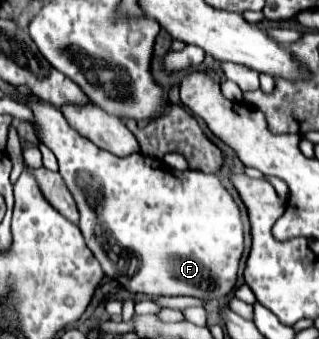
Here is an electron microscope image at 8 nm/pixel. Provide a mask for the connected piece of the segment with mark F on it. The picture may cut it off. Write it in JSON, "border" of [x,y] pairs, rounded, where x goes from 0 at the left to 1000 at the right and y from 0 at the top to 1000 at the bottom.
{"border":[[[91,295],[91,319],[110,336],[116,413],[160,437],[179,460],[185,513],[229,572],[241,619],[254,631],[248,673],[279,737],[298,749],[342,820],[367,826],[417,867],[461,873],[611,873],[649,885],[699,879],[737,850],[749,767],[762,749],[762,655],[749,608],[737,602],[730,578],[693,549],[674,513],[618,501],[555,507],[511,472],[436,448],[373,466],[304,437],[285,413],[266,413],[229,378],[216,378],[185,319],[166,319],[129,295]]]}

